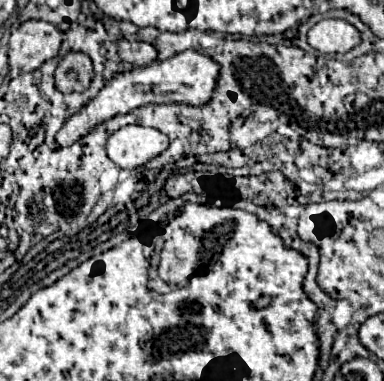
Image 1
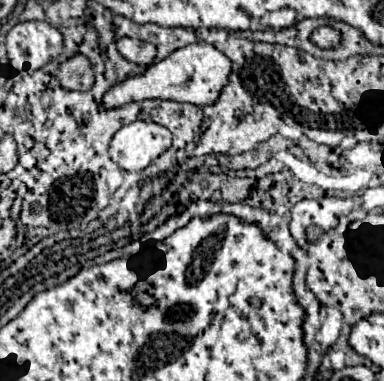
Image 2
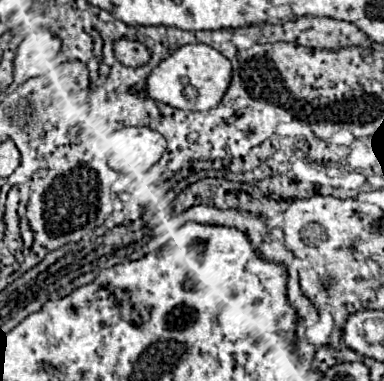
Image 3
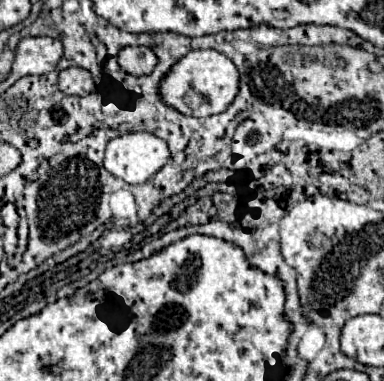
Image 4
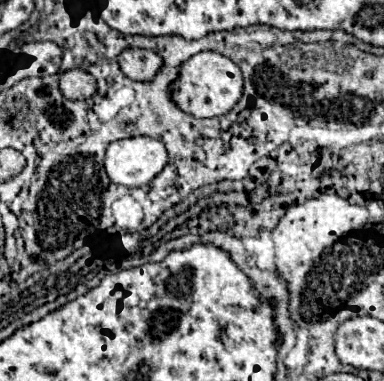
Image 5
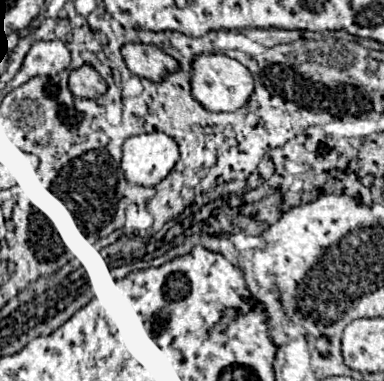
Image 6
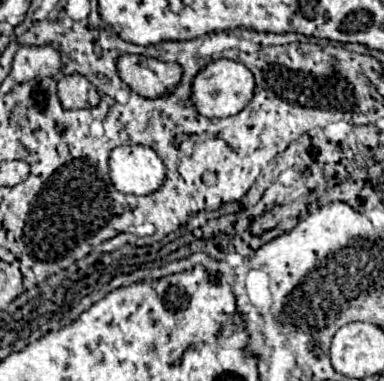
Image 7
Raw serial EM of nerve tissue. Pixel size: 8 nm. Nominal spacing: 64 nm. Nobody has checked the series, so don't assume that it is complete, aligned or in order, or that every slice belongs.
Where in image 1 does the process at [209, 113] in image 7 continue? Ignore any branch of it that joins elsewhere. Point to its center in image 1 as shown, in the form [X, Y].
[189, 78]

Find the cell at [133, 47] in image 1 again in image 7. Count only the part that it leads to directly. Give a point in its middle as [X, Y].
[149, 77]

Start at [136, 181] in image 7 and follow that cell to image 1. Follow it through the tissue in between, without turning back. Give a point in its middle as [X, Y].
[134, 147]

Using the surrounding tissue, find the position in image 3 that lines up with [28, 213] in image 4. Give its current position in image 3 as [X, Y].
[31, 217]

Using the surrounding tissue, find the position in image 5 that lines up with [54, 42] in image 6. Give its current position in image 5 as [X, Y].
[46, 48]

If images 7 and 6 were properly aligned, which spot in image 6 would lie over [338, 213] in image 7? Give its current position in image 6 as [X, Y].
[337, 211]

